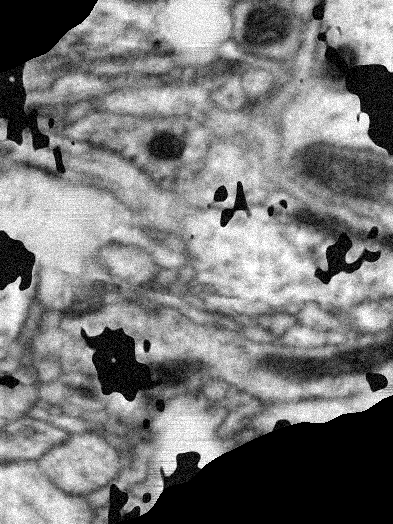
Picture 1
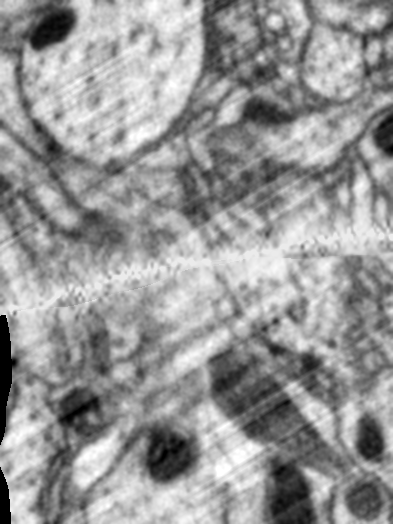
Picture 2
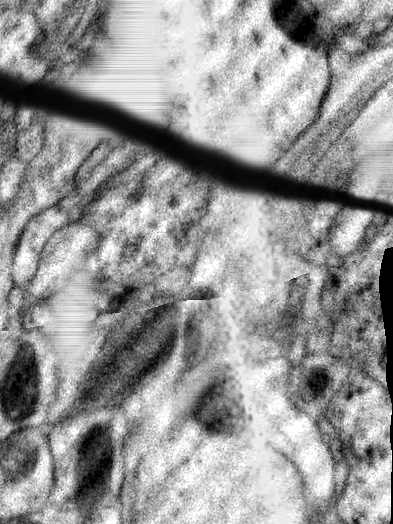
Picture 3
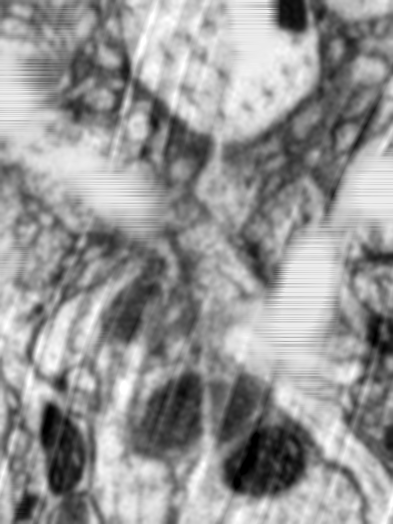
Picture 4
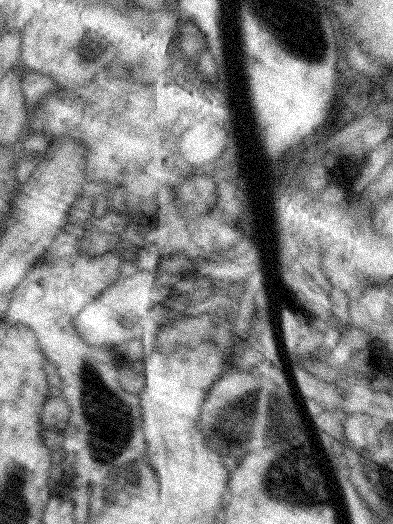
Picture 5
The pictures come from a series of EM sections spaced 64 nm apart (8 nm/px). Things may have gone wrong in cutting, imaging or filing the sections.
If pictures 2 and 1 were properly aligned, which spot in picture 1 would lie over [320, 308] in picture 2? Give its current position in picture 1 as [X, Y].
[308, 275]

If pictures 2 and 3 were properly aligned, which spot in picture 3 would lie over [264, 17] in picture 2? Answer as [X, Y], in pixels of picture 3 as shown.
[80, 2]

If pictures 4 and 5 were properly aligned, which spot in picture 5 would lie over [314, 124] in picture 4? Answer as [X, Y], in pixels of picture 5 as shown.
[318, 165]

